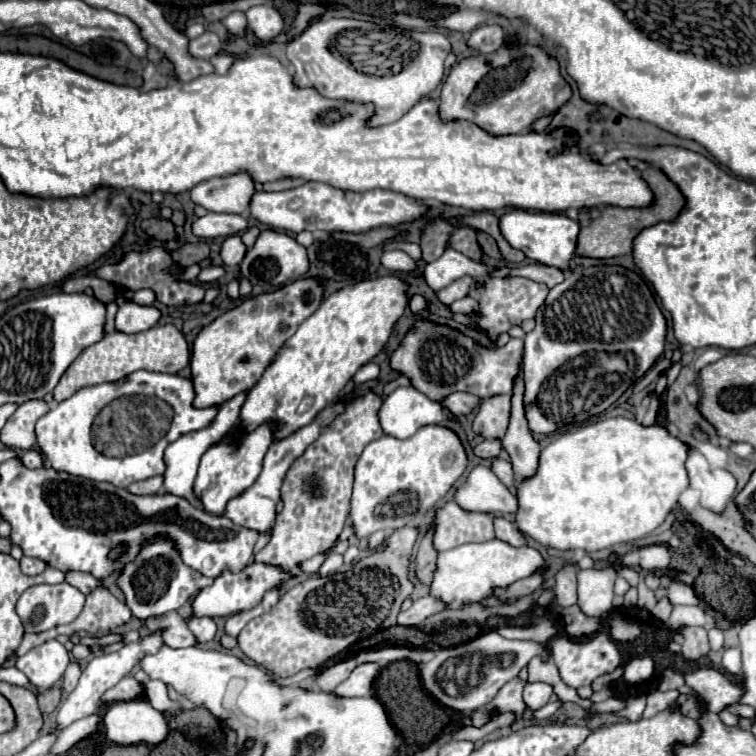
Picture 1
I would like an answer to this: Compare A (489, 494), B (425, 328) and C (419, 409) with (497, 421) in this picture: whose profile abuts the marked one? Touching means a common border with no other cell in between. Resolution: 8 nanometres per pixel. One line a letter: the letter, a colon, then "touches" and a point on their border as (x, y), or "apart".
A: apart
B: touches (496, 395)
C: apart

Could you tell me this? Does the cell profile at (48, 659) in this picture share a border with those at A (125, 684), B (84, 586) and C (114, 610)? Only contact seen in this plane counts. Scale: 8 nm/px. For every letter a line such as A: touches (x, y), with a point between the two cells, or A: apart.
A: apart
B: apart
C: touches (38, 645)

